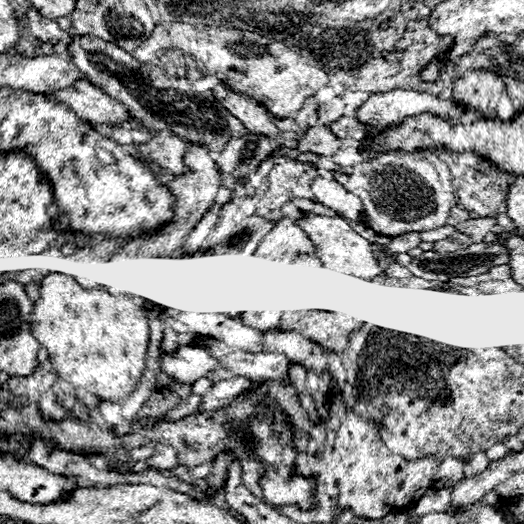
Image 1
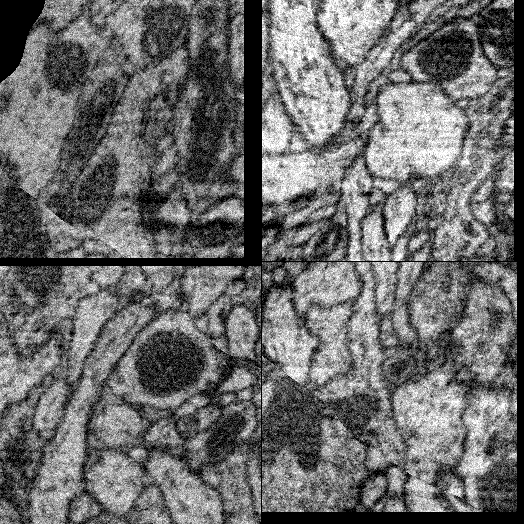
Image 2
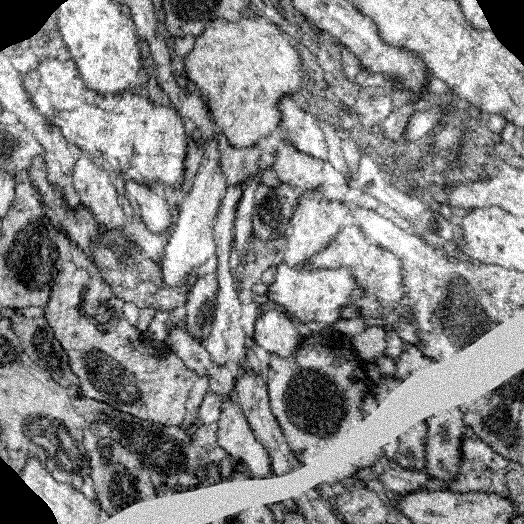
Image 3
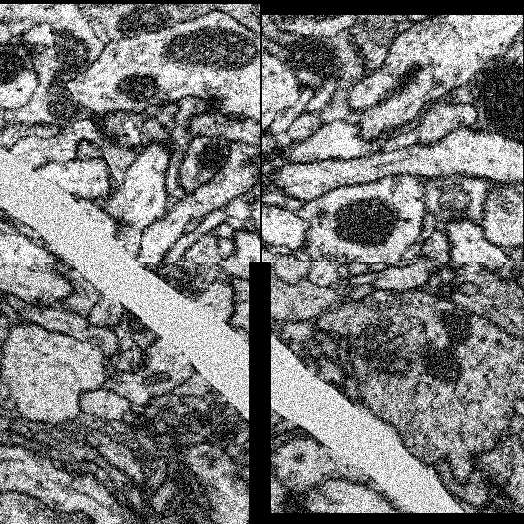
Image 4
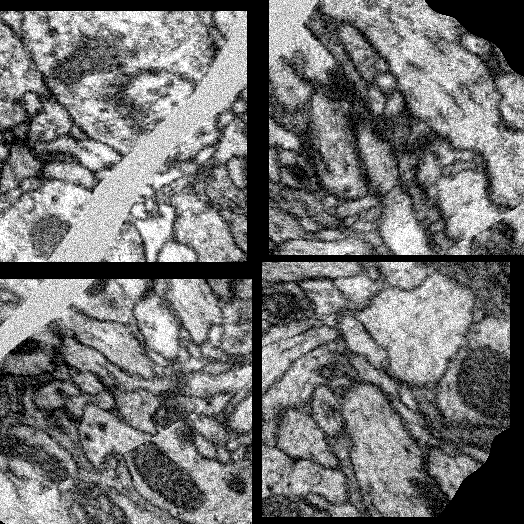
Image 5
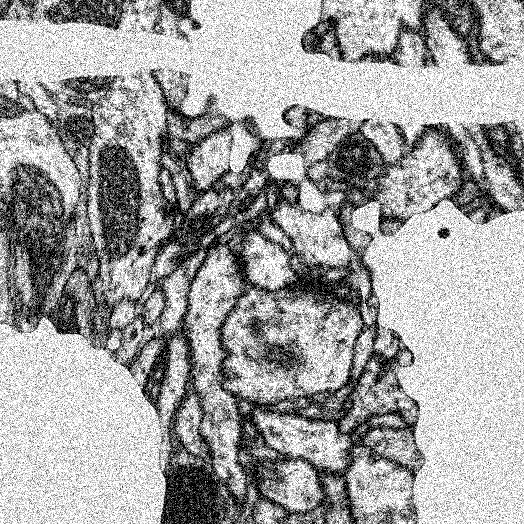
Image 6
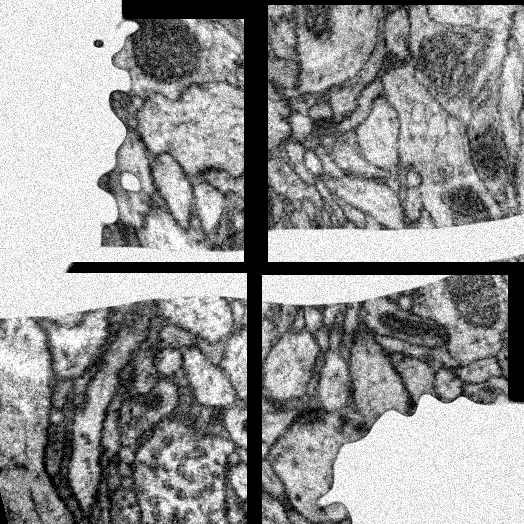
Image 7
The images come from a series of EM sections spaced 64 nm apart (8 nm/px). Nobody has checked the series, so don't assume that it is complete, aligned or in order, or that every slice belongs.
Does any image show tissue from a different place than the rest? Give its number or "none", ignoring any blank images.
none

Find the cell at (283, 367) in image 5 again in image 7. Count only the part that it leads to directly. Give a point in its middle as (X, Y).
(385, 206)

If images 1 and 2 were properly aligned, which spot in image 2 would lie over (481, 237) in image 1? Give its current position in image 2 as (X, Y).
(171, 443)

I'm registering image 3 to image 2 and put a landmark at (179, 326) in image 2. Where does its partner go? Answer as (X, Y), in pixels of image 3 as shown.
(284, 373)

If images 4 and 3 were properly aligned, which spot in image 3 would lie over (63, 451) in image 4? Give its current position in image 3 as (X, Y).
(319, 52)

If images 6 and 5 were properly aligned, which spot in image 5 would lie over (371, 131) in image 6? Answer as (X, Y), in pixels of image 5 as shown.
(323, 309)

